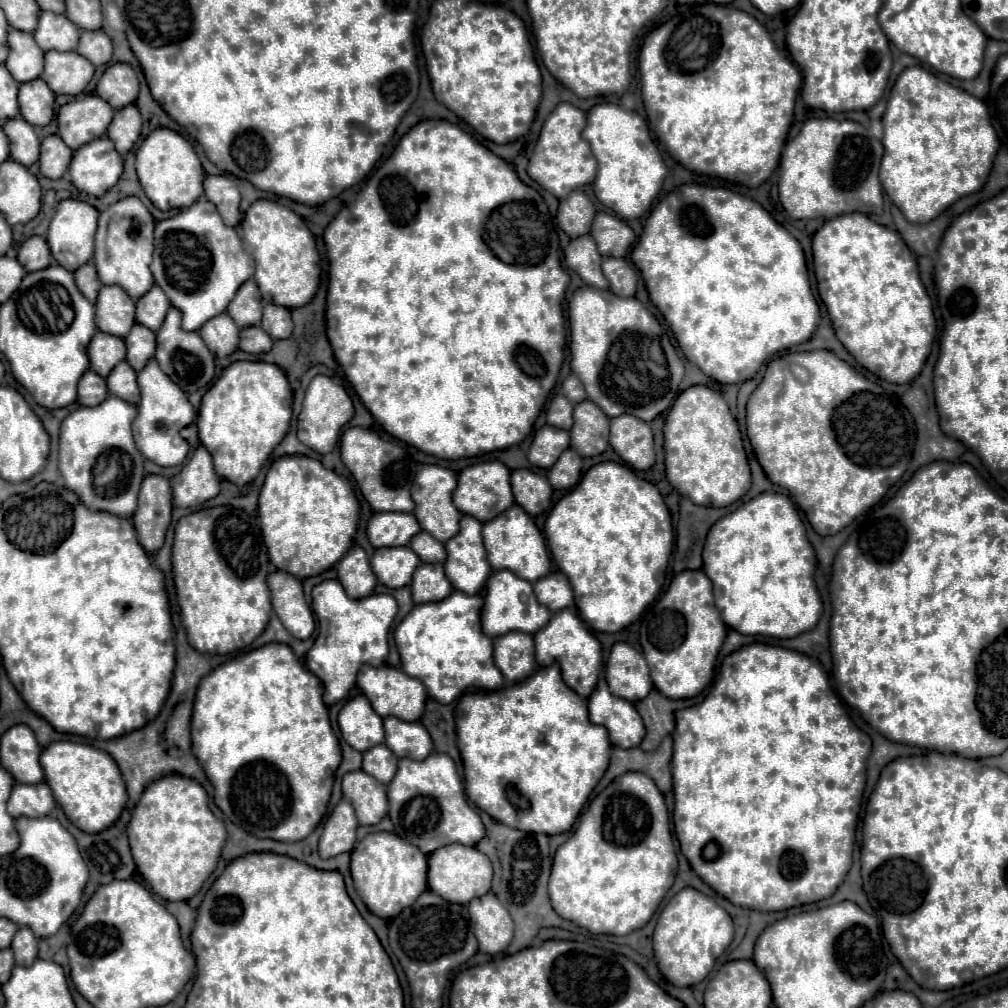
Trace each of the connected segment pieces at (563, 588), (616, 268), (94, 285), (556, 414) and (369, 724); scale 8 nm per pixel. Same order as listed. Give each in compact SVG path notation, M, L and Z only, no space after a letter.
M554 571L548 577L542 577L534 583L534 593L542 605L546 605L550 611L560 611L574 605L572 587L568 583L568 577L564 577L562 571Z
M604 257L602 261L602 273L610 283L610 291L618 297L634 297L636 283L638 283L638 271L626 261L618 257Z
M86 263L82 265L80 269L74 271L74 281L80 289L80 293L84 293L84 297L94 303L96 297L98 297L98 289L102 287L98 275L96 275L96 269L94 269L94 263Z
M556 395L550 401L550 407L546 411L548 425L560 427L560 429L570 429L572 427L572 409L574 409L574 405L564 395Z
M364 695L352 697L340 709L338 725L340 725L344 741L360 753L384 741L382 717L368 705L368 699Z

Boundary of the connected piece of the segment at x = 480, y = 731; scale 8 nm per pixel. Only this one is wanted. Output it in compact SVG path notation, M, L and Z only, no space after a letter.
M558 665L540 667L524 681L506 685L498 691L462 697L454 721L468 799L488 813L500 807L500 815L492 817L514 829L546 835L568 831L608 767L612 749L608 731L602 725L592 725L588 721L586 699L564 685Z

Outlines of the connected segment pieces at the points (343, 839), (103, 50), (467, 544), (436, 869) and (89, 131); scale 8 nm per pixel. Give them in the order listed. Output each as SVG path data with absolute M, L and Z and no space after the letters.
M342 799L330 813L330 817L324 823L324 831L318 841L318 853L322 859L346 853L354 849L356 843L356 815L352 805Z
M98 29L98 31L82 31L76 51L82 57L86 57L88 61L92 61L94 65L104 65L112 57L112 41L102 29Z
M464 515L460 519L458 535L444 543L444 549L448 553L444 563L448 581L452 581L454 589L468 595L476 595L490 575L490 565L480 533L482 523L470 515Z
M446 845L436 849L436 853L430 853L428 857L428 889L436 895L444 897L452 903L470 903L474 897L482 897L490 891L492 883L492 865L484 853L480 853L476 847L466 845Z
M82 95L58 109L58 135L76 151L88 141L102 137L114 117L114 109L96 95Z

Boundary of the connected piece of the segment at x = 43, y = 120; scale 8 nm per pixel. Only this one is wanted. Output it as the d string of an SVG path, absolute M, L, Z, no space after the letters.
M42 79L20 85L20 115L30 125L48 125L54 117L54 93Z

